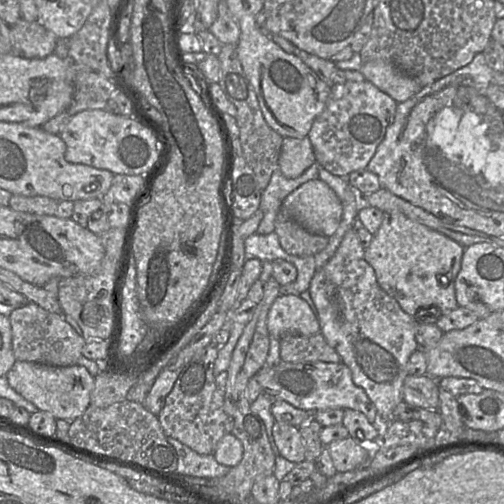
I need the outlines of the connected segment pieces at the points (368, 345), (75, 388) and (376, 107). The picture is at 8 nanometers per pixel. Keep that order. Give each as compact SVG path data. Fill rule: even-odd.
M357 220L355 221L354 226L346 232L344 235L336 253L334 256L320 269L316 270L314 276L311 279L309 293L313 300L313 303L316 307L317 318L320 324L320 333L324 336L327 343L334 348L337 353L342 358L342 363L349 367L352 380L355 385L362 388L370 400L373 402L377 409L378 413L378 424L380 426L388 425L391 422L391 414L394 408L403 401L402 388L403 383L407 374L407 362L409 360L410 355L416 351L419 346L417 344L415 338L415 319L412 318L409 314L404 312L398 302L389 296L378 284L375 271L370 266L370 264L365 260L364 253L365 249L362 247L361 242L359 240L358 234L356 232L356 228L358 226Z
M17 361L6 374L9 385L39 411L51 414L56 420L73 422L91 405L95 377L80 365L56 367L47 364Z
M368 81L334 85L323 112L314 120L307 135L313 147L316 162L332 175L346 178L350 173L365 169L384 139L387 127L392 124L397 102Z

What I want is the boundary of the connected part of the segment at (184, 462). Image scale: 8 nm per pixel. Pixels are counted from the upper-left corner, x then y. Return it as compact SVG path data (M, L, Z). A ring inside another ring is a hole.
M169 437L169 443L174 447L178 456L178 466L173 473L210 479L225 476L231 468L218 463L213 454L198 454L174 438Z

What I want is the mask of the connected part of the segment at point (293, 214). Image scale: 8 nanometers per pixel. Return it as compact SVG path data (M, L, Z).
M322 180L301 184L282 203L280 213L310 233L331 237L342 218L342 204Z

